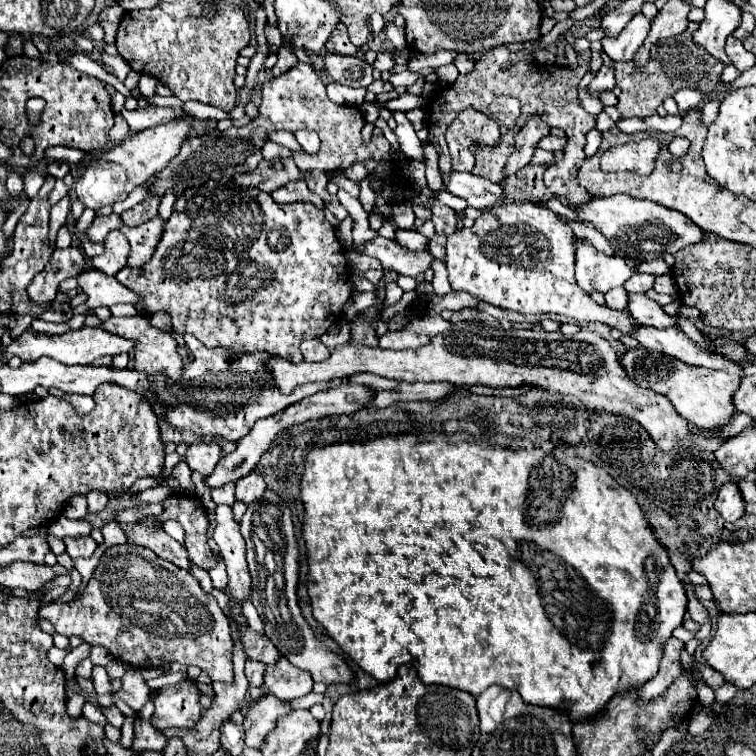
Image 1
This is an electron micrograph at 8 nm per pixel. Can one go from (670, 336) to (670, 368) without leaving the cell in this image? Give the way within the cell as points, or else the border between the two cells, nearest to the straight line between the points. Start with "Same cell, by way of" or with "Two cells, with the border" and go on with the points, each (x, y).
Two cells, with the border (639, 347), (644, 347), (650, 352), (674, 357), (683, 363), (687, 363), (687, 365), (721, 370), (742, 378)

